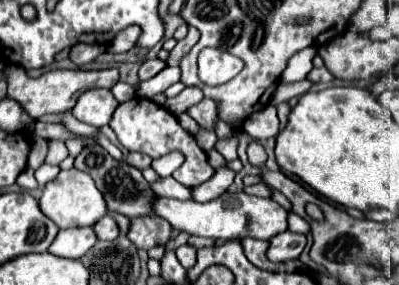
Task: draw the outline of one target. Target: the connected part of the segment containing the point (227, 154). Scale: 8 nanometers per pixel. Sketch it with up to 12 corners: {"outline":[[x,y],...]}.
{"outline":[[237,134],[217,142],[217,150],[227,162],[237,160]]}

